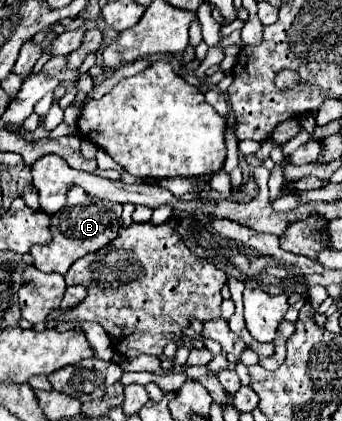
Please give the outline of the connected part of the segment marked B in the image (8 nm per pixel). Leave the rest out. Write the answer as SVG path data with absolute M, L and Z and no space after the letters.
M75 188L75 202L69 202L63 208L63 212L51 216L53 240L43 246L39 244L31 246L29 254L33 256L35 268L39 268L41 272L65 274L75 260L107 246L115 238L119 228L121 228L121 204L87 198L87 194L81 188Z

